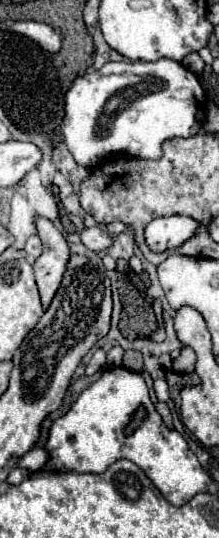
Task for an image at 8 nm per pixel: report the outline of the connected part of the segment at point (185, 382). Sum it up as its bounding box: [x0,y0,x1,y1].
[167,371,199,399]

